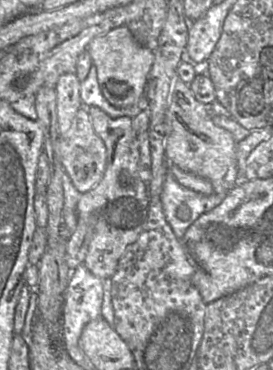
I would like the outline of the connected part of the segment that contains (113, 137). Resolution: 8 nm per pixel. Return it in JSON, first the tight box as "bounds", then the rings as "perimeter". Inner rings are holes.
{"bounds":[77,107,149,279],"perimeter":[[[89,107],[88,113],[96,134],[107,150],[107,167],[101,182],[83,194],[77,203],[78,220],[91,221],[94,236],[83,264],[96,277],[111,279],[128,247],[143,232],[149,210],[148,186],[139,176],[140,151],[135,141],[132,120],[127,116],[111,118],[98,107]]]}

